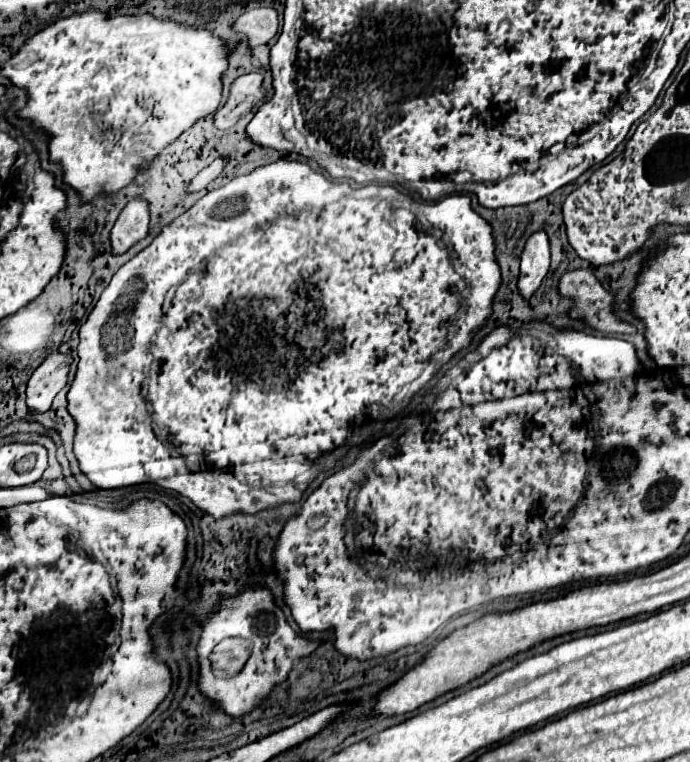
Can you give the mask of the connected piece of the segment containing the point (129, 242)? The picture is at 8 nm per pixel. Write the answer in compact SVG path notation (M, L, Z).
M144 198L130 200L124 210L120 212L110 240L112 240L112 252L122 254L130 246L134 246L138 240L142 240L148 234L148 222L150 222L150 210L148 202Z

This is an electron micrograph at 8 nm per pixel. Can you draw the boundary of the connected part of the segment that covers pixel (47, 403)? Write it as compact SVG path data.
M52 352L32 372L26 388L26 404L32 412L46 412L52 406L54 396L66 386L72 356L64 352Z

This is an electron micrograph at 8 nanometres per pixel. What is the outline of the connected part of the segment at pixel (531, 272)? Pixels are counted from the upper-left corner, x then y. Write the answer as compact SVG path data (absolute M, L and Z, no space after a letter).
M538 230L528 238L520 258L518 290L524 298L530 298L534 294L542 278L546 276L548 268L550 268L550 238L544 230Z

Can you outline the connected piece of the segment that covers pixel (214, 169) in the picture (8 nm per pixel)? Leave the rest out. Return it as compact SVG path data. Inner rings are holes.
M220 156L218 160L214 160L208 168L204 168L204 170L190 182L190 192L196 192L196 190L206 188L206 186L224 170L226 164L228 164L228 158L226 158L226 156Z

